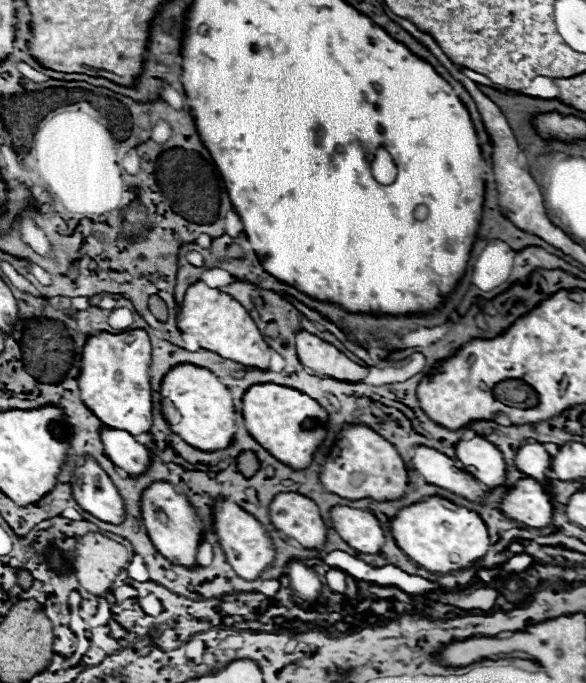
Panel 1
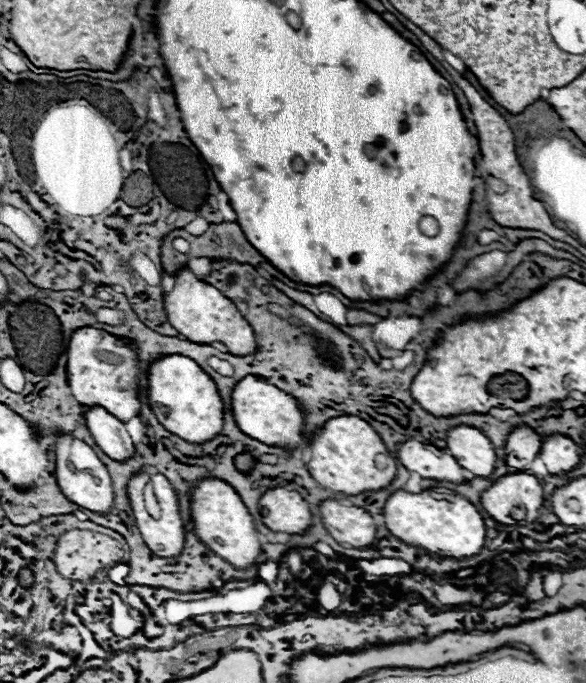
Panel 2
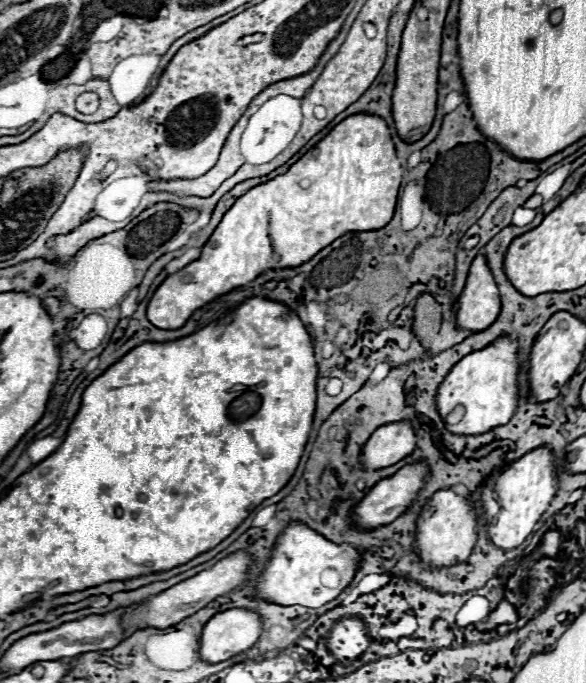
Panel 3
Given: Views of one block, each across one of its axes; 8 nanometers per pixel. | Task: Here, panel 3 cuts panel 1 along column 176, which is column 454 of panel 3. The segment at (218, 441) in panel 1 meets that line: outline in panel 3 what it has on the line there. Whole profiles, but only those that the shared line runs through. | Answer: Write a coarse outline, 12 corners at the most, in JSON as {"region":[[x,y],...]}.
{"region":[[500,338],[464,356],[442,380],[452,434],[508,424],[518,402],[518,342]]}

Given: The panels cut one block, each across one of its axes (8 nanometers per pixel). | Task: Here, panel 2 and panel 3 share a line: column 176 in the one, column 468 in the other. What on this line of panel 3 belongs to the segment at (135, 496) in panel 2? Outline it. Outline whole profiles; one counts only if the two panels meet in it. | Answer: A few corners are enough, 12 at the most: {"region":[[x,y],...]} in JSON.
{"region":[[438,490],[412,548],[426,568],[464,562],[476,542],[468,498]]}

